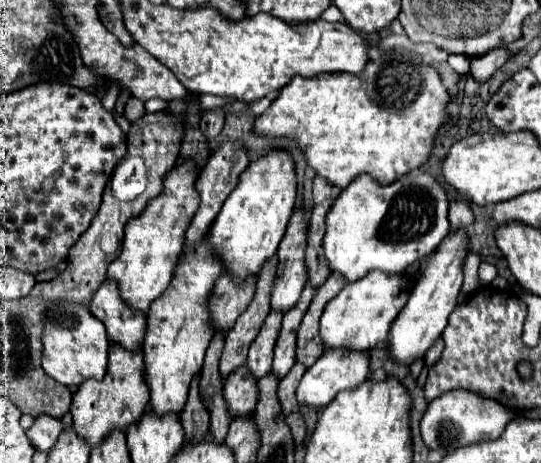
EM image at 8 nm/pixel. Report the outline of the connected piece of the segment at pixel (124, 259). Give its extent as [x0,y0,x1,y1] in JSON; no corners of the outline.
[107,161,197,313]

